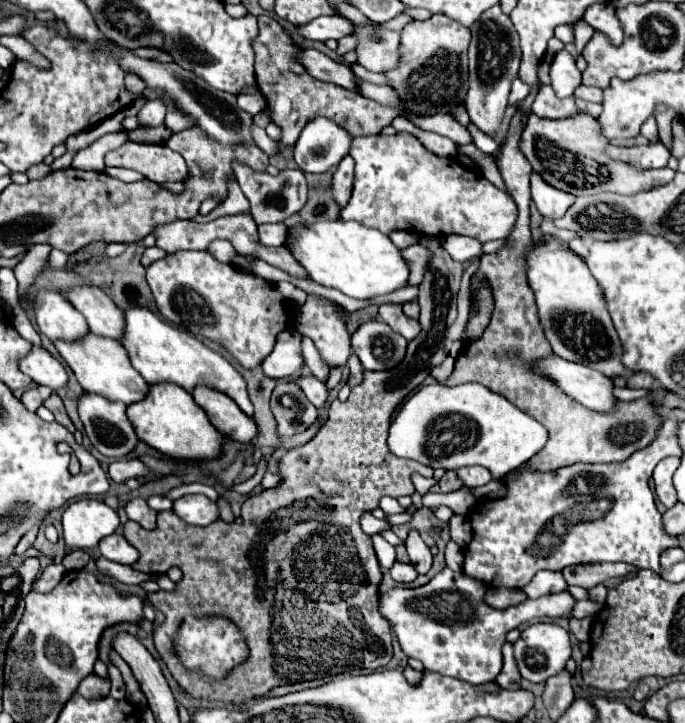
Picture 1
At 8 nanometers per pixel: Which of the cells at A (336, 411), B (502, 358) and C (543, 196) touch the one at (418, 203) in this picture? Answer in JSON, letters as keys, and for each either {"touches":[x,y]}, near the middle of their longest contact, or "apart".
{"A":{"touches":[429,234]},"B":{"touches":[516,213]},"C":"apart"}

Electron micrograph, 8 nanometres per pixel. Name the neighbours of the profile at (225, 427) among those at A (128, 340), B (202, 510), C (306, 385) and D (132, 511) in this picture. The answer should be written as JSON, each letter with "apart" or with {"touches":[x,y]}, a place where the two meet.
{"A":{"touches":[227,396]},"B":"apart","C":"apart","D":"apart"}

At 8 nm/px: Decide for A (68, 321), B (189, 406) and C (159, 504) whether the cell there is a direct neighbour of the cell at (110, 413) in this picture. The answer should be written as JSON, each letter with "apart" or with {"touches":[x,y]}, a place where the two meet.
{"A":"apart","B":{"touches":[131,423]},"C":"apart"}

